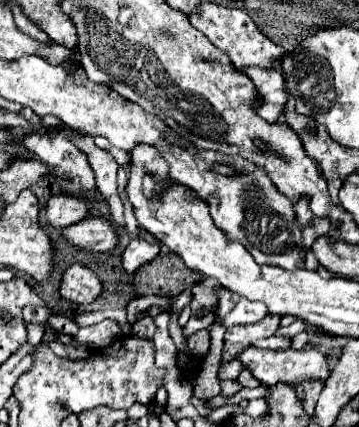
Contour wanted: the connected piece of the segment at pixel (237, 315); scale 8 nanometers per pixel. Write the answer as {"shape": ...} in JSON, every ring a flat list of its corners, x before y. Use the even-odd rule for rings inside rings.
{"shape":[[241,298,237,302,237,306,233,308,233,312,229,316,225,316,223,324,227,328,235,326,235,324,257,324,267,316,267,308,261,302,251,302,247,298]]}

